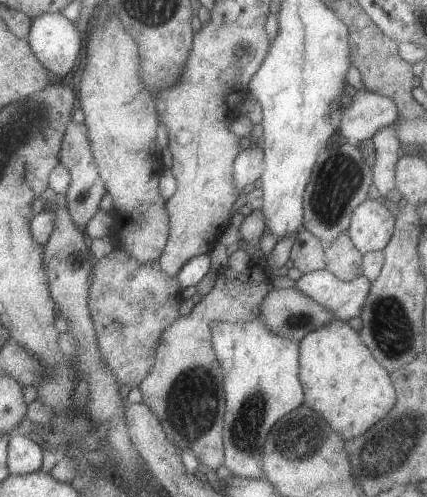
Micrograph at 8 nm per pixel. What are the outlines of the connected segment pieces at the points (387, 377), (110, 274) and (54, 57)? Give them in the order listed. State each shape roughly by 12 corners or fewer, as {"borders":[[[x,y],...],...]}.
{"borders":[[[348,321],[299,340],[305,402],[348,440],[397,401]],[[126,249],[93,263],[89,310],[119,384],[152,372],[181,282]],[[62,13],[32,19],[34,54],[54,77],[68,76],[87,34]]]}

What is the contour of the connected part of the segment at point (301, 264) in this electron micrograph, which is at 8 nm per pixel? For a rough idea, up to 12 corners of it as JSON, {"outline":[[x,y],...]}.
{"outline":[[302,227],[291,249],[302,274],[321,271],[325,245]]}

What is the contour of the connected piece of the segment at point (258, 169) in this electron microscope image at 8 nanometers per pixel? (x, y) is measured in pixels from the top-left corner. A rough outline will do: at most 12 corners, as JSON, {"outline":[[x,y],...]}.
{"outline":[[255,143],[234,160],[237,187],[258,184],[264,150]]}

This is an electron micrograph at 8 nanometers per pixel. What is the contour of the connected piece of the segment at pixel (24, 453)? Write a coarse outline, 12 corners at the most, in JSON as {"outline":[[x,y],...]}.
{"outline":[[15,435],[11,474],[40,472],[44,448],[28,435]]}

